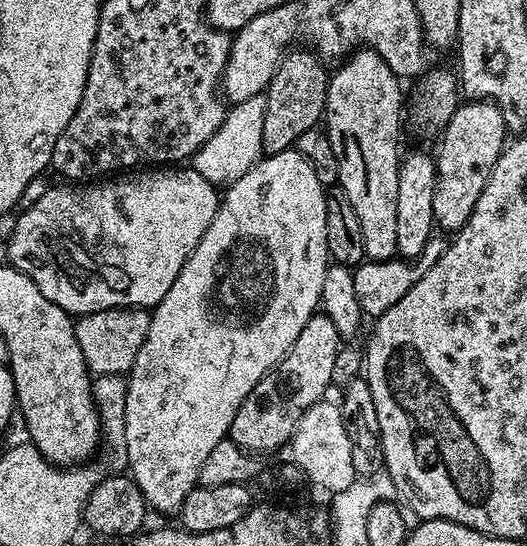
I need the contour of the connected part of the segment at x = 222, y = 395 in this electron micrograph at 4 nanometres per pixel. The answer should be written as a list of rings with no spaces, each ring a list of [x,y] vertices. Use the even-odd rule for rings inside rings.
[[[296,150],[274,152],[257,161],[247,174],[228,185],[220,197],[217,213],[211,226],[203,234],[199,246],[187,258],[183,270],[179,270],[179,278],[171,282],[171,290],[163,294],[163,298],[152,309],[147,338],[143,338],[143,346],[139,346],[139,354],[133,363],[133,369],[127,373],[127,418],[125,419],[125,459],[128,475],[139,486],[145,495],[146,505],[157,512],[180,513],[183,502],[191,490],[198,487],[197,479],[207,454],[212,448],[219,446],[221,440],[229,435],[231,422],[235,422],[235,414],[239,414],[239,406],[243,406],[243,398],[251,394],[251,390],[273,369],[291,350],[295,338],[303,326],[318,311],[323,290],[323,274],[329,269],[331,261],[327,250],[327,210],[325,209],[325,188],[319,182],[311,162]]]

